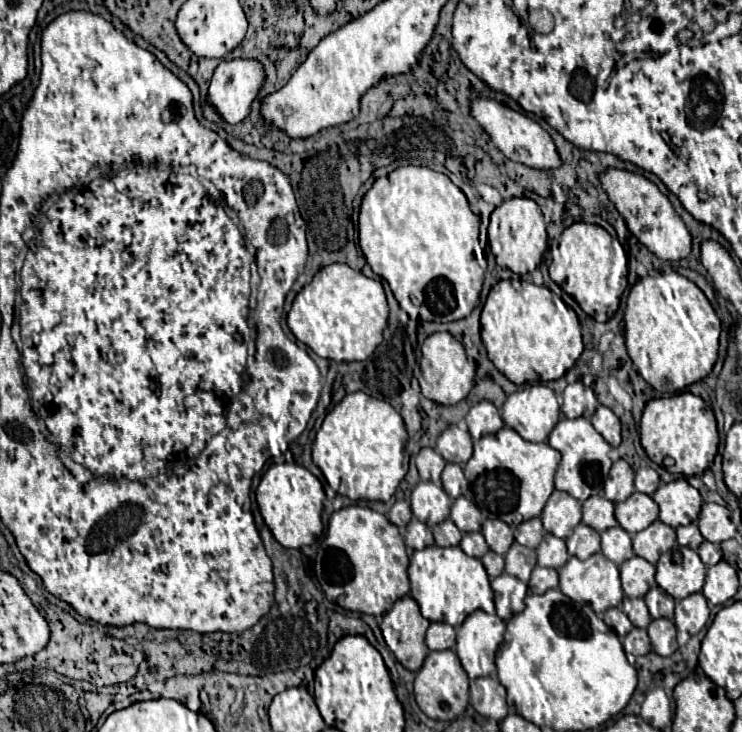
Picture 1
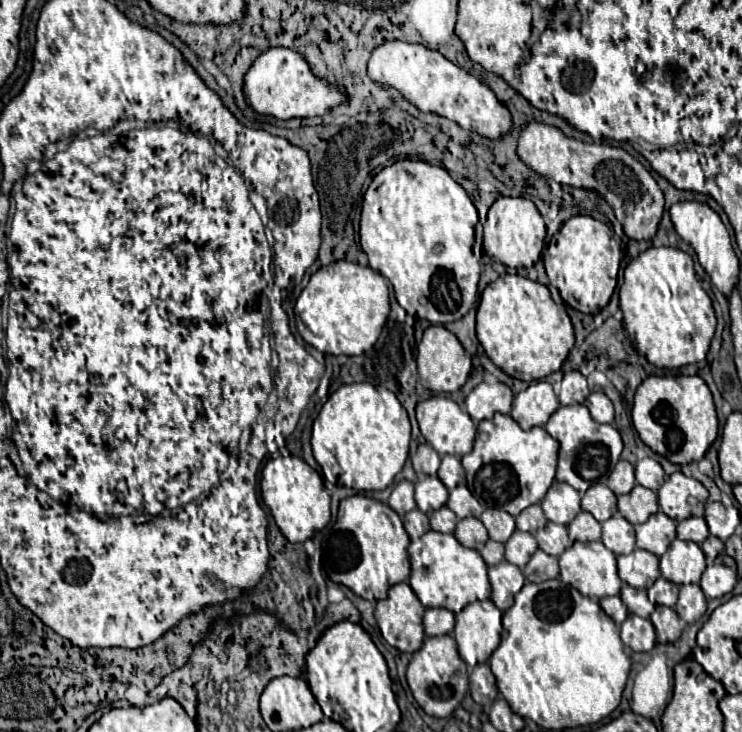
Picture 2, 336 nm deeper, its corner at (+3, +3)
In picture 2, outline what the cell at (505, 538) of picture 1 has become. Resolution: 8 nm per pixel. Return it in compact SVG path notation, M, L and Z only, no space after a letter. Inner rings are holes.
M486 509L480 515L480 521L488 529L488 535L492 541L506 543L508 537L514 533L514 517L502 509Z

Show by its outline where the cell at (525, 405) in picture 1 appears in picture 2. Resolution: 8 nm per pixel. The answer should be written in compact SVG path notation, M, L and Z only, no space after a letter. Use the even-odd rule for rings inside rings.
M534 381L526 391L516 395L510 415L522 429L532 429L538 425L542 427L558 407L560 403L552 385L546 381Z

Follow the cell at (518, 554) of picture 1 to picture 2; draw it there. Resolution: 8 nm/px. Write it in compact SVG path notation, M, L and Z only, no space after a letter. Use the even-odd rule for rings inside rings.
M514 531L514 535L506 541L506 559L514 565L518 565L520 569L524 569L524 565L528 563L528 559L532 557L532 553L538 549L538 543L534 539L532 533L524 533L524 531Z

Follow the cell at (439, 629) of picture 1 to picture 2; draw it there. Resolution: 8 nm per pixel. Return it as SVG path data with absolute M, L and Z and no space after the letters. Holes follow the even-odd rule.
M442 607L426 609L424 613L424 629L428 637L434 635L450 635L454 629L454 613Z

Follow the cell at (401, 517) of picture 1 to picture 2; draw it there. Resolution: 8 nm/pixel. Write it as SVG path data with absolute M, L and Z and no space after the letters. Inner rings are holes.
M406 479L400 481L400 483L394 487L394 491L392 491L388 503L390 503L390 507L392 507L400 517L404 517L408 511L416 509L414 483L410 483L410 481L406 481Z

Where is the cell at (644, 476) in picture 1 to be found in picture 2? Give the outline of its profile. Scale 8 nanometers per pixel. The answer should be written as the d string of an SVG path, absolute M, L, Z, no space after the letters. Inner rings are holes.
M646 457L646 459L640 459L636 463L636 481L642 485L642 487L648 487L652 491L658 491L660 485L664 483L664 469L660 467L658 461Z

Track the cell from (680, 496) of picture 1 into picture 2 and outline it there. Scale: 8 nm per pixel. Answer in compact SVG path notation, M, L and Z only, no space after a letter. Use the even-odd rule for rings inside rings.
M680 471L672 473L658 489L660 509L674 521L702 517L706 499L708 499L706 487Z

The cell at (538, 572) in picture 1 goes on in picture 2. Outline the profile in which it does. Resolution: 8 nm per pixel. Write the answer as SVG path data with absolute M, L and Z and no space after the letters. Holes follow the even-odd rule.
M538 549L528 561L528 565L524 567L524 575L528 581L534 581L534 583L556 579L558 577L558 557L552 557L544 553L542 549Z

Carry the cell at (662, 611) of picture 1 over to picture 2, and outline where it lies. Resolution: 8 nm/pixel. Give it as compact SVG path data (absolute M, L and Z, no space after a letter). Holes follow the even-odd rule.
M658 577L658 581L648 589L648 597L654 605L674 607L674 603L678 601L678 585L670 583L664 577Z

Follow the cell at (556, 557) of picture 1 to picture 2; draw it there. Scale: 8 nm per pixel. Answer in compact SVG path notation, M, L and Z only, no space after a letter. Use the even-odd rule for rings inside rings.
M546 523L540 531L536 531L536 541L538 541L538 547L542 551L546 551L548 555L556 555L556 557L562 551L566 551L570 545L566 527L556 525L556 523Z

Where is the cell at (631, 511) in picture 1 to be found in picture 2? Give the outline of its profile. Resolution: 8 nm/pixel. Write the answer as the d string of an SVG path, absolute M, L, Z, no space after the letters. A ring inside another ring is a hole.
M636 485L630 493L618 497L618 511L632 523L644 523L650 515L658 511L658 497L654 491Z

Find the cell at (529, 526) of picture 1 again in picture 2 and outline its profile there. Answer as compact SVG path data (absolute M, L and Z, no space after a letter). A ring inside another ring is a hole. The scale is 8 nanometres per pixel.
M530 505L528 509L524 509L518 517L516 517L516 529L520 531L528 531L528 533L536 533L538 529L542 529L546 525L546 517L542 513L542 507Z

